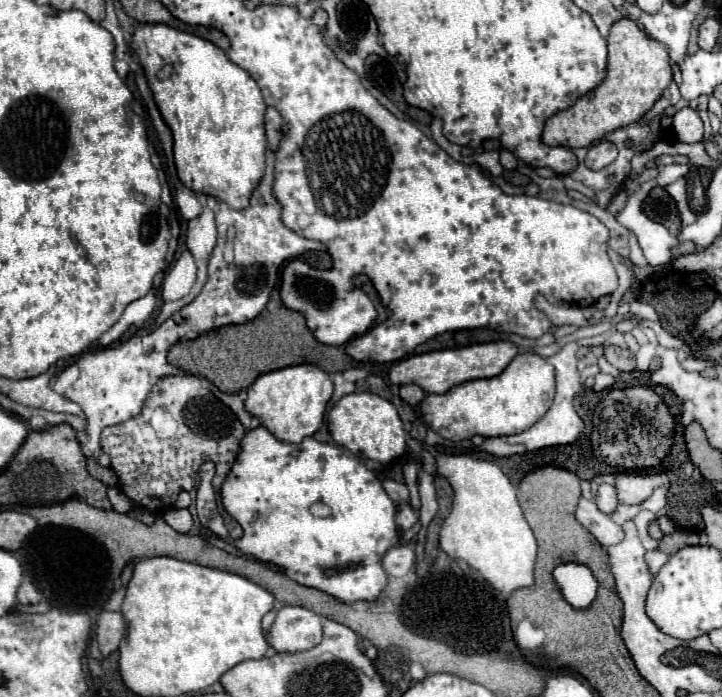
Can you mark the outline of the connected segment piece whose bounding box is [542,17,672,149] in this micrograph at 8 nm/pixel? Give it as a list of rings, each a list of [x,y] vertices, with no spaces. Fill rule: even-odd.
[[[620,19],[608,35],[608,77],[588,95],[580,97],[572,107],[552,115],[542,131],[542,143],[550,147],[590,147],[606,133],[636,123],[658,101],[662,91],[672,81],[668,51],[662,43],[648,39],[644,31],[630,19]]]

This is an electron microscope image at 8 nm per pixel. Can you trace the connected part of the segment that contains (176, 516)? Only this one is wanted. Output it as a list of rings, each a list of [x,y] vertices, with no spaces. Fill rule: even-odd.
[[[180,509],[180,511],[170,511],[170,513],[166,513],[164,515],[164,519],[166,519],[166,523],[168,525],[172,525],[178,533],[190,533],[190,529],[192,529],[192,515],[190,515],[190,511],[188,509]]]

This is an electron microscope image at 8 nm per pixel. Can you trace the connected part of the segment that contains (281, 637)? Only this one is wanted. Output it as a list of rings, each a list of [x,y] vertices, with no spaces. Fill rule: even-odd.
[[[284,605],[264,637],[278,653],[312,649],[322,639],[322,617],[306,607]]]

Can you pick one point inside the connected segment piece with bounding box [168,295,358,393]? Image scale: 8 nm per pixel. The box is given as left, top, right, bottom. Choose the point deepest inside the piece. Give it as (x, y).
(231, 357)

